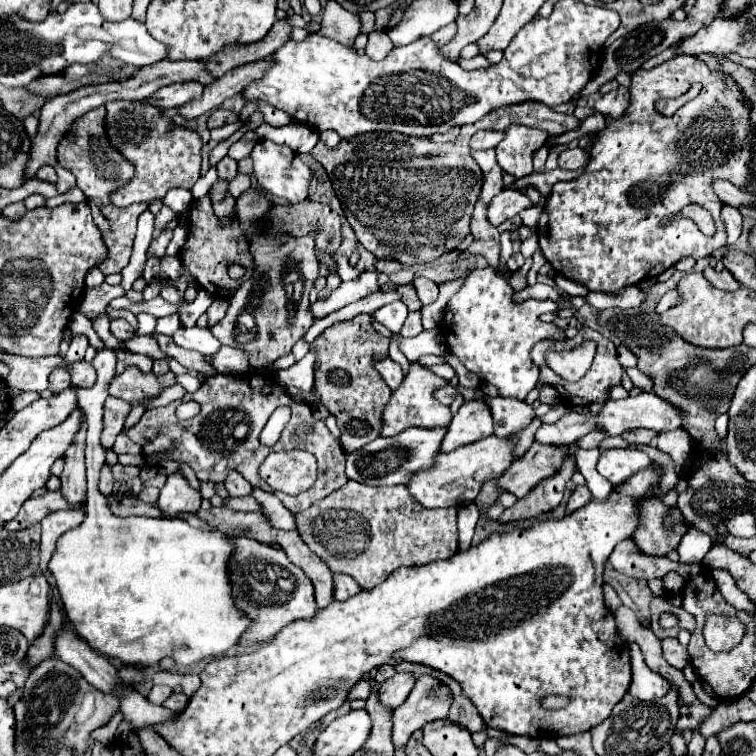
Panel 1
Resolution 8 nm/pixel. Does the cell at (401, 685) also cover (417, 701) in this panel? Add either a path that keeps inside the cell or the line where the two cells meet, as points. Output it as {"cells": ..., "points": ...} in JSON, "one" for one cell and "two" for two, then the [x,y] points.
{"cells":"two","points":[[393,711],[406,701],[416,680]]}

